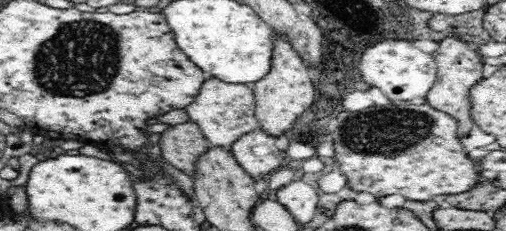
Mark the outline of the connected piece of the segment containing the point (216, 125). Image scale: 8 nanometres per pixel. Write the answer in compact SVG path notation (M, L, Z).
M214 76L207 79L194 101L185 107L189 119L199 125L211 147L230 147L245 133L260 128L255 115L255 95L250 84L228 83Z

